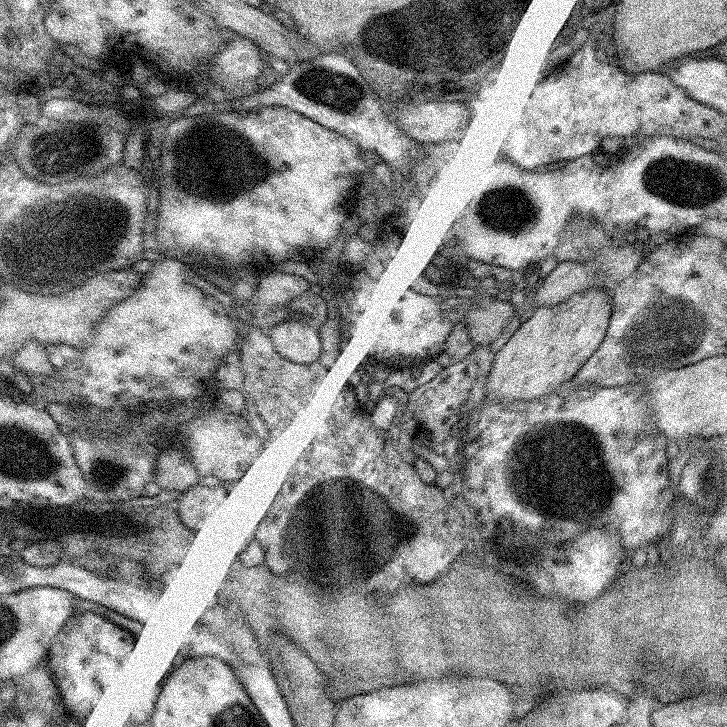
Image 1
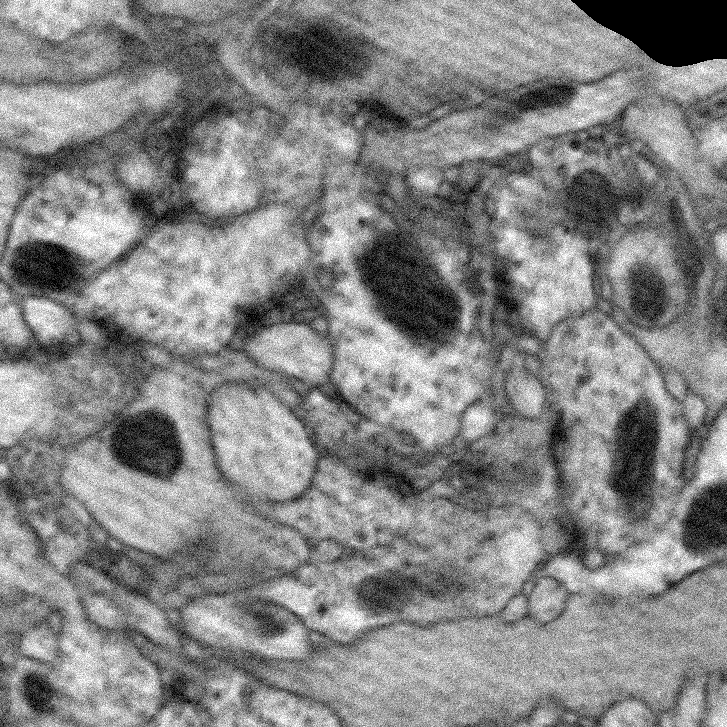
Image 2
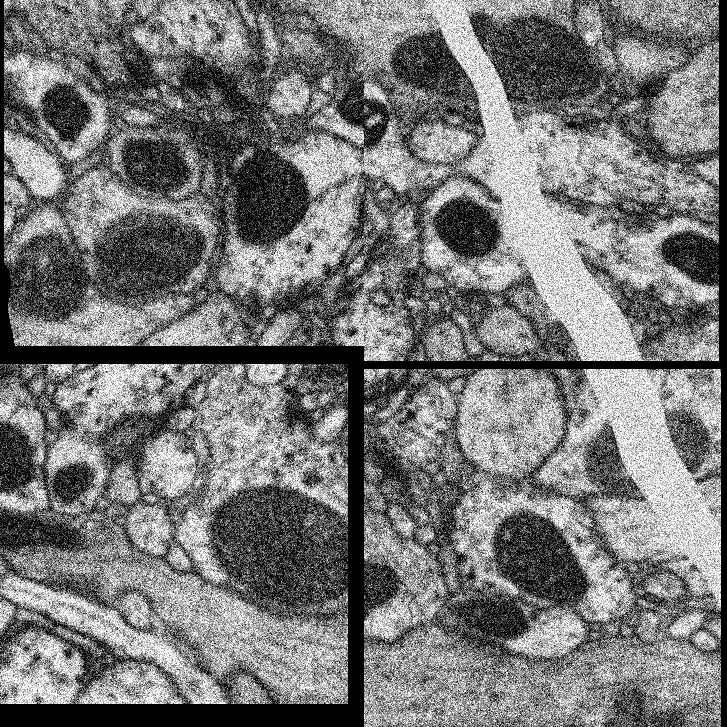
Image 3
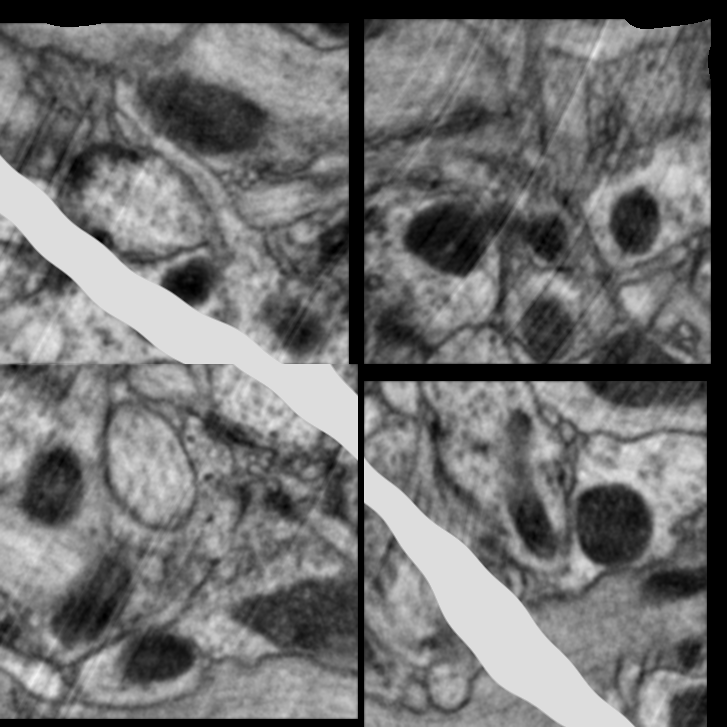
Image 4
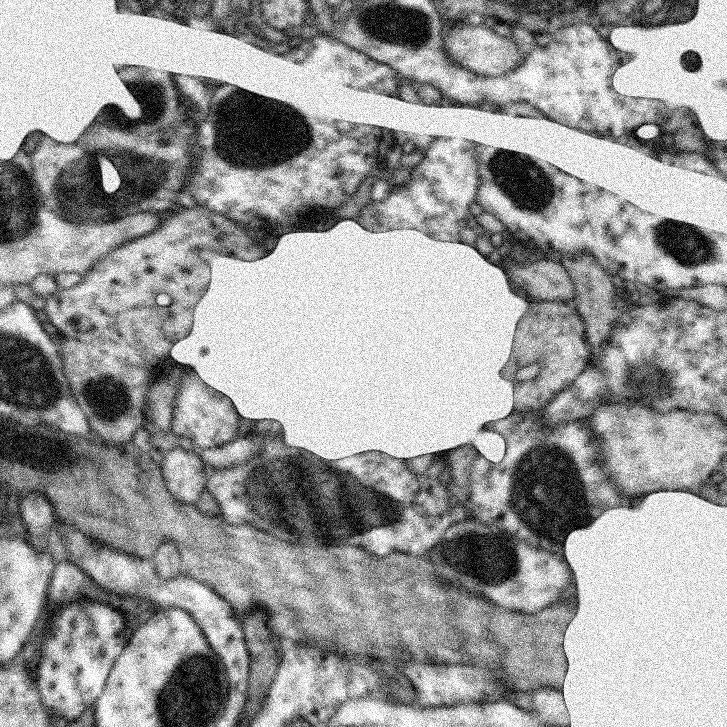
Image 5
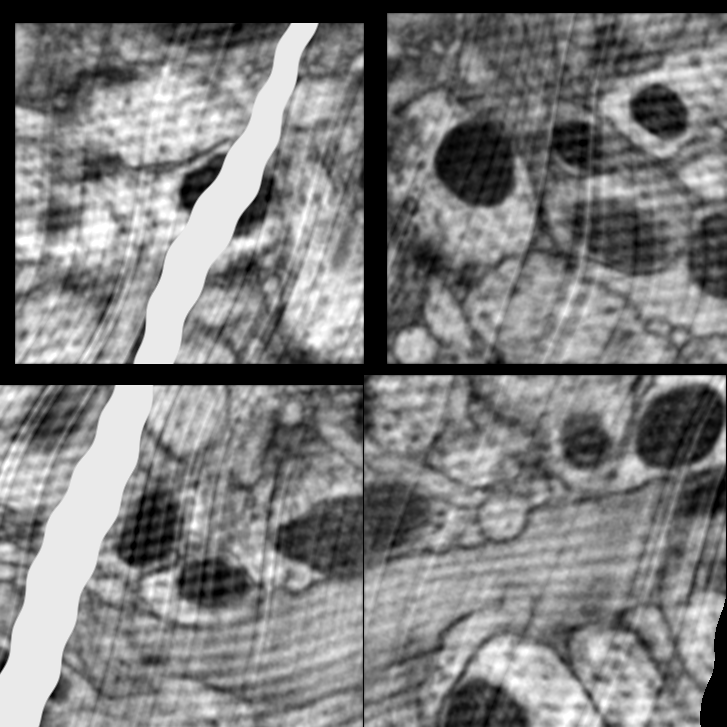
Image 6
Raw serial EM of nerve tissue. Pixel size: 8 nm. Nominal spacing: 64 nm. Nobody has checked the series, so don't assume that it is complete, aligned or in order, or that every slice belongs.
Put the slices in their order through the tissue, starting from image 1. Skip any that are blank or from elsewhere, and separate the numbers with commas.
1, 3, 5, 6, 4, 2

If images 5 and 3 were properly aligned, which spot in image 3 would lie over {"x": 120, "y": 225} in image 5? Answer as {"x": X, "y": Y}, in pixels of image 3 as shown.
{"x": 156, "y": 305}

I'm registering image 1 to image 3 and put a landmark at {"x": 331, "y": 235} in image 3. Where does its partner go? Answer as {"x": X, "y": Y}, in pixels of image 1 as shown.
{"x": 314, "y": 206}

